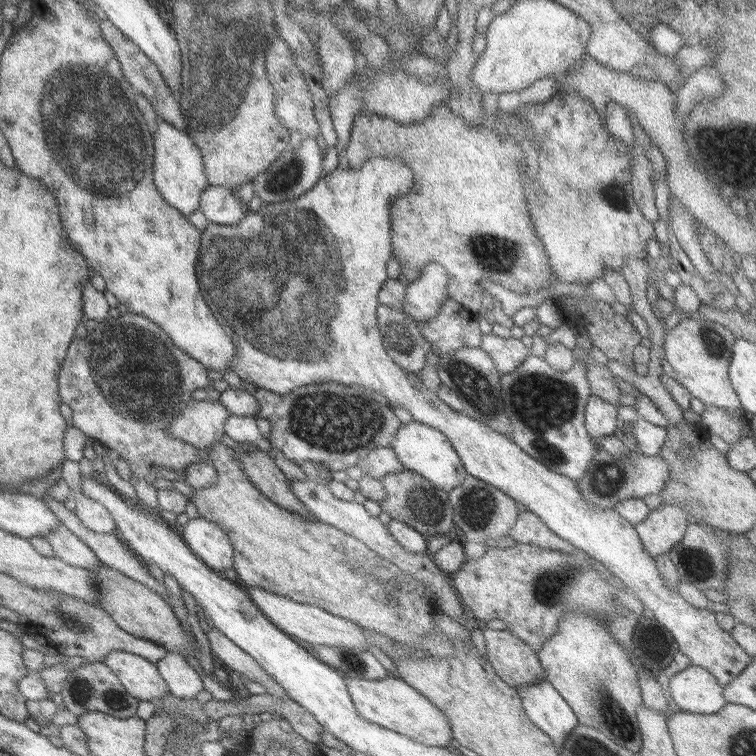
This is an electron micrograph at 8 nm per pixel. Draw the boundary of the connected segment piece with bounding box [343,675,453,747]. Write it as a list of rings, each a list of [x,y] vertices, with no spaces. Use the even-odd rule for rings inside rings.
[[[347,675],[343,677],[345,688],[349,692],[349,699],[355,713],[371,724],[381,728],[401,733],[415,743],[445,747],[450,745],[451,730],[446,719],[433,707],[419,692],[413,690],[408,684],[394,676],[387,676],[379,680],[365,680],[361,677]]]

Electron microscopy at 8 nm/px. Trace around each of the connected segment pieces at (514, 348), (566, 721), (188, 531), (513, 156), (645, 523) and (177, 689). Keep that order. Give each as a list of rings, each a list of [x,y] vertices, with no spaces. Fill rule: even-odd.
[[[491,333],[481,335],[479,349],[489,356],[495,371],[499,374],[512,372],[525,360],[525,357],[530,355],[530,349],[525,347],[519,339],[501,338]]]
[[[545,680],[517,687],[516,691],[525,717],[551,739],[558,752],[563,751],[563,739],[578,725],[569,705]]]
[[[197,517],[189,519],[183,526],[176,527],[176,529],[187,548],[201,560],[202,564],[218,573],[232,568],[233,550],[231,542],[225,532],[218,526],[215,526],[213,522]]]
[[[439,104],[432,107],[432,110],[421,121],[413,122],[410,124],[398,124],[396,121],[388,120],[387,118],[370,114],[361,113],[353,118],[349,140],[344,149],[344,158],[347,159],[347,166],[349,169],[357,170],[368,159],[385,158],[385,159],[398,159],[406,168],[409,168],[411,174],[413,174],[413,186],[411,191],[407,191],[403,195],[397,195],[393,197],[393,201],[389,203],[388,222],[389,233],[391,238],[391,255],[399,264],[401,264],[401,277],[404,277],[407,281],[413,281],[419,277],[419,271],[421,267],[427,263],[438,264],[445,270],[447,274],[447,297],[457,301],[461,306],[470,310],[472,313],[476,313],[482,308],[481,304],[481,284],[485,280],[493,280],[494,283],[499,284],[515,294],[528,295],[539,292],[543,288],[547,288],[552,284],[555,284],[551,272],[549,272],[549,266],[547,266],[547,256],[545,256],[545,250],[541,248],[537,236],[533,236],[533,228],[531,224],[527,222],[527,212],[525,212],[525,202],[523,202],[523,192],[521,192],[521,166],[522,153],[516,146],[513,138],[507,136],[499,136],[490,132],[489,128],[485,125],[477,127],[467,127],[466,123],[452,114],[445,106],[445,104]]]
[[[661,504],[650,510],[646,518],[634,524],[633,528],[643,550],[655,557],[670,552],[670,548],[683,537],[689,522],[690,517],[679,506]]]
[[[166,653],[154,665],[171,696],[179,699],[193,699],[202,689],[199,674],[180,654]]]

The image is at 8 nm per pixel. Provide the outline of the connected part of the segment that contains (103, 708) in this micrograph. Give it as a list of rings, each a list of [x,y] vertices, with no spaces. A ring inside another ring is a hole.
[[[103,662],[87,663],[71,669],[58,694],[64,709],[75,717],[87,712],[101,712],[123,720],[135,717],[138,706],[137,700],[125,692],[115,674]]]

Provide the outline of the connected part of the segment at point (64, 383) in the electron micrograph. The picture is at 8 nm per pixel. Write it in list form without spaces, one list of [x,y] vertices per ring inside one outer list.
[[[129,312],[117,318],[107,315],[87,330],[83,338],[74,338],[60,363],[58,371],[58,396],[60,402],[71,408],[71,426],[87,438],[101,442],[107,450],[115,450],[119,459],[129,466],[131,476],[145,480],[149,485],[157,478],[185,480],[188,464],[201,461],[195,446],[169,436],[162,425],[173,420],[181,408],[192,399],[191,392],[205,389],[210,383],[206,369],[177,348],[153,322]]]

